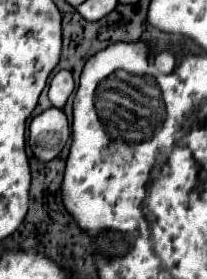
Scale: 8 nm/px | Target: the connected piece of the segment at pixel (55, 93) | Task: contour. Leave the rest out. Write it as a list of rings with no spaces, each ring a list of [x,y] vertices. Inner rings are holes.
[[[61,69],[61,71],[51,79],[51,85],[49,85],[49,99],[51,99],[51,105],[63,109],[63,105],[65,105],[65,101],[69,99],[73,87],[75,87],[75,83],[73,83],[71,71]]]

